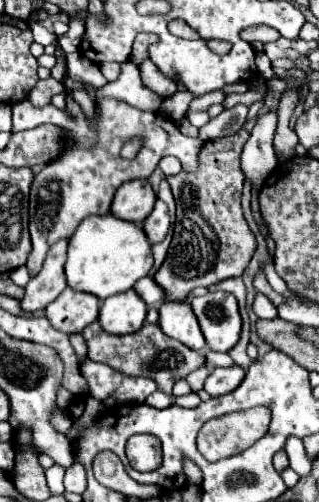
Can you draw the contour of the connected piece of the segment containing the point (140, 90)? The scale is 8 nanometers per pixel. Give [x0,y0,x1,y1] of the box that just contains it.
[97,62,164,112]

